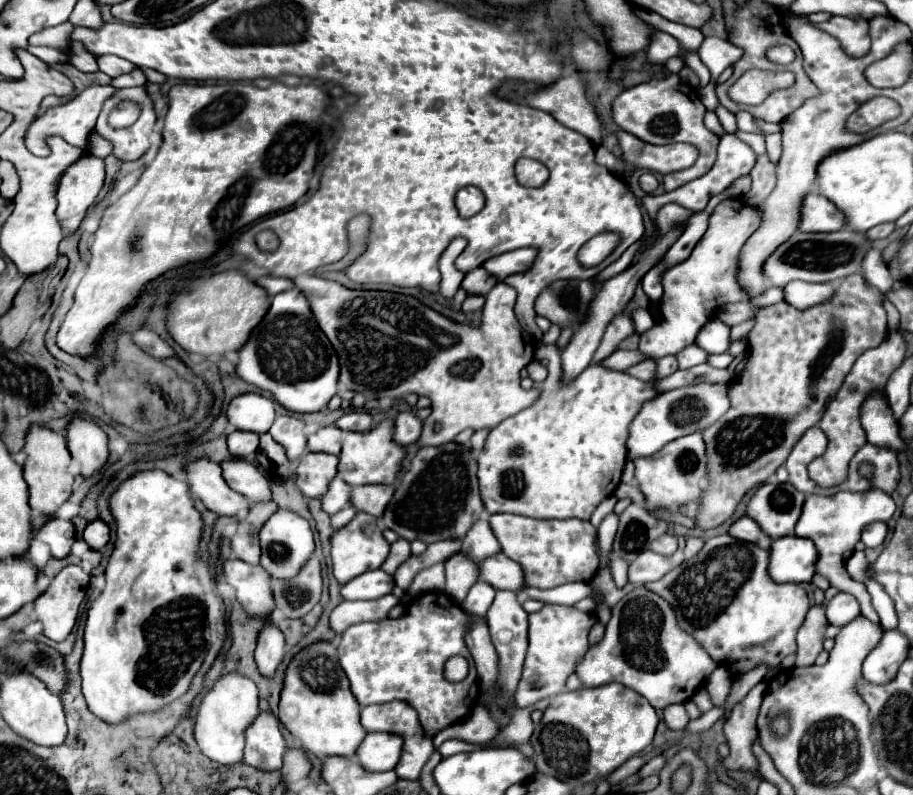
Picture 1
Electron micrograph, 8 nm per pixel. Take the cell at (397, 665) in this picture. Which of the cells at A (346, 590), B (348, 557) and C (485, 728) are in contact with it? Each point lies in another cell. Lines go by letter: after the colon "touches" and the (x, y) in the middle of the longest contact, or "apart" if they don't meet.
A: apart
B: apart
C: touches (454, 722)

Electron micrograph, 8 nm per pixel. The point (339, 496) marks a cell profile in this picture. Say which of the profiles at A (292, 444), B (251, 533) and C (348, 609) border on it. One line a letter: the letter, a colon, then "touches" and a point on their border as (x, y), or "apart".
A: apart
B: apart
C: apart

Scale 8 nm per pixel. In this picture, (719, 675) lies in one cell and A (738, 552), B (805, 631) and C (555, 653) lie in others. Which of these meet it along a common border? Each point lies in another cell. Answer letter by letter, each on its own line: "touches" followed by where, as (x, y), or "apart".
A: touches (728, 669)
B: apart
C: apart

